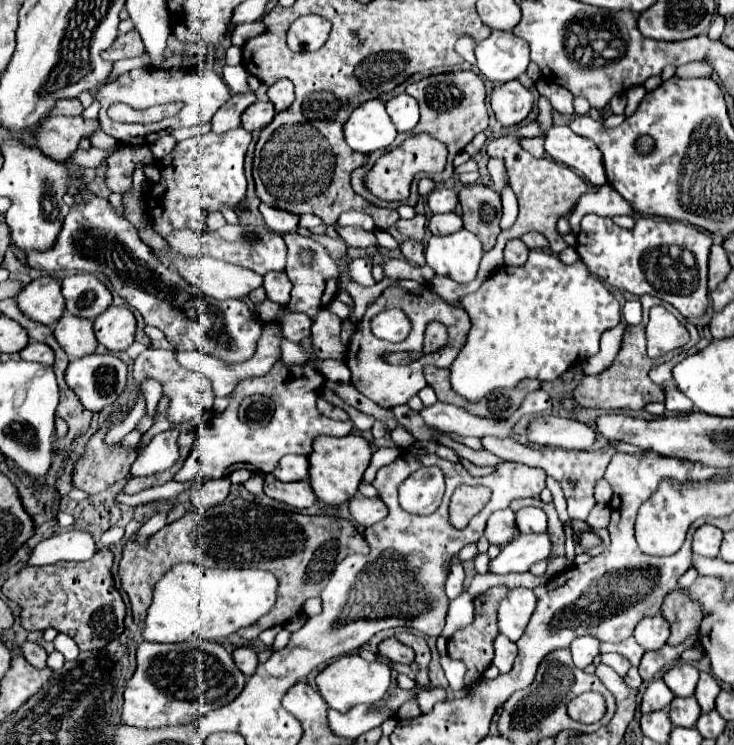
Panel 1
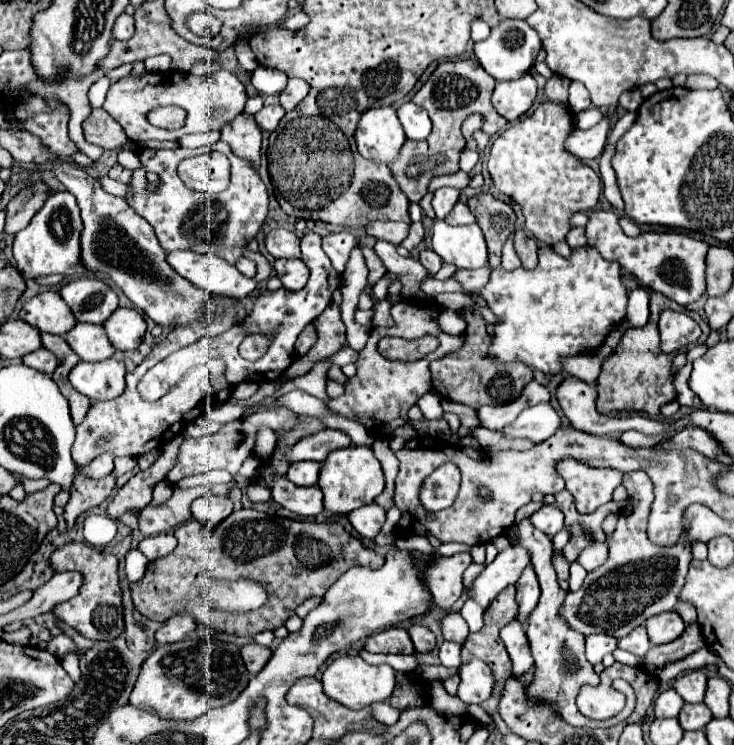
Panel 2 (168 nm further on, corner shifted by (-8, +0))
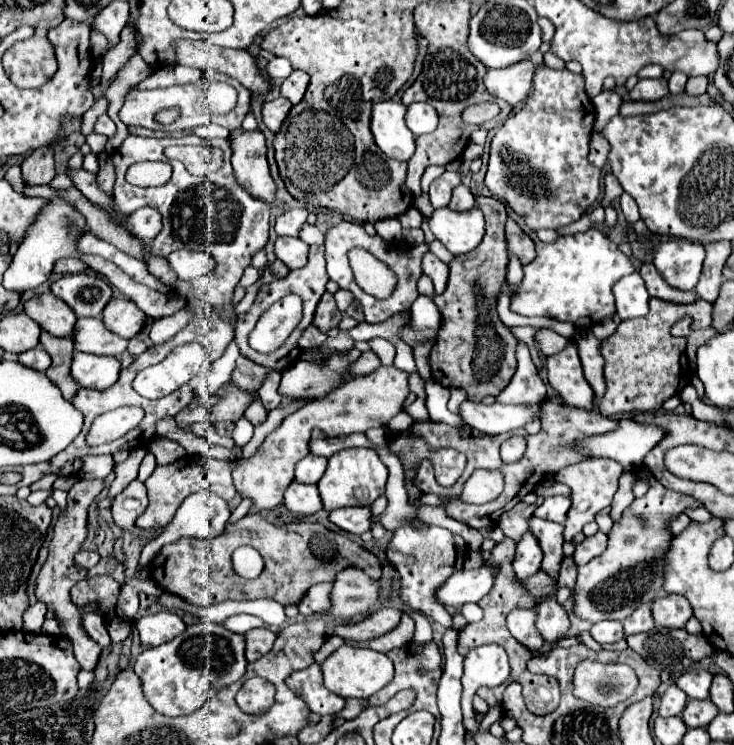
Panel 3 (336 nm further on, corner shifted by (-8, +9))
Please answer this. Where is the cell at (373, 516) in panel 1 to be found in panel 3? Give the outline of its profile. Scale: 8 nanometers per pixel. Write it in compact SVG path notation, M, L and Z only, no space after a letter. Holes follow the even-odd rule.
M371 507L335 509L331 511L329 521L353 535L363 535L365 531L371 529Z

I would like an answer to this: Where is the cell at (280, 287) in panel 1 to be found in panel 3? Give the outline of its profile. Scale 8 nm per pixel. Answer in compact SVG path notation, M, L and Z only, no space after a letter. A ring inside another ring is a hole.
M279 237L275 241L277 259L283 261L291 271L303 269L303 265L307 265L307 251L309 245L297 237Z

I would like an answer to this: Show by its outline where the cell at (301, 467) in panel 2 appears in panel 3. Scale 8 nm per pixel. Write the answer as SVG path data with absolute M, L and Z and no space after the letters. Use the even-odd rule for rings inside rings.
M307 455L295 465L295 481L299 483L317 483L327 469L327 459L317 455Z

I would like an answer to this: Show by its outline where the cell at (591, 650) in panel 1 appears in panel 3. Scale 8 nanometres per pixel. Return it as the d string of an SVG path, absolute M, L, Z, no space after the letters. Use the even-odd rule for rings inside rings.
M601 621L601 623L595 623L591 627L591 637L605 645L605 643L617 643L621 641L625 635L623 635L623 625L619 621Z

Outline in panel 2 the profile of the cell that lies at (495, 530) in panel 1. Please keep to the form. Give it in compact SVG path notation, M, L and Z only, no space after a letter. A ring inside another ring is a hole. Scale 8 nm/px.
M529 520L519 522L517 528L511 528L511 532L515 532L519 536L519 544L531 554L531 562L537 564L537 578L541 584L541 598L537 608L529 614L527 620L527 638L529 638L529 646L531 646L531 654L535 658L535 680L529 686L529 696L545 700L549 704L555 706L555 710L573 726L587 726L587 728L609 728L615 726L617 722L625 720L633 708L635 708L635 692L631 688L629 682L625 680L615 680L613 688L621 690L627 696L627 704L623 708L623 712L619 712L617 716L611 716L607 720L591 720L587 716L583 716L575 704L577 694L581 690L581 686L589 684L589 686L597 686L599 684L599 674L595 674L593 666L587 662L585 658L585 636L577 630L571 630L565 622L565 618L559 614L563 600L567 596L565 590L561 590L561 586L557 584L557 574L555 568L551 564L553 558L553 542L547 534L543 534L541 530L537 530Z

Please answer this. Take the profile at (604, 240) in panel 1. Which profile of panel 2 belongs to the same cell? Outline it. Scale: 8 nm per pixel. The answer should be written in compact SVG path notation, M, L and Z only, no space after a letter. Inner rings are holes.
M597 210L589 214L587 244L597 248L605 260L619 262L629 274L633 274L643 286L665 294L681 306L689 306L699 300L705 290L705 254L709 244L693 238L685 232L645 232L637 238L623 234L619 220L613 212Z

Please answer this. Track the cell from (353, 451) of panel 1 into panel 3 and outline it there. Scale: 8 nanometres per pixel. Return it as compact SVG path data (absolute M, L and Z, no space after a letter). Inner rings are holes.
M355 447L343 449L329 457L327 471L319 481L319 493L323 499L323 507L327 511L351 505L371 505L379 495L385 493L387 483L387 467L381 463L379 455L373 449Z

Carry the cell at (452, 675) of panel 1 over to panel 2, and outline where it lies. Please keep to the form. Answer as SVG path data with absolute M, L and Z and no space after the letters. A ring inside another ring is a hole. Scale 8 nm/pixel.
M471 660L461 666L461 684L457 688L457 696L467 704L481 704L491 698L495 676L491 668L483 660Z

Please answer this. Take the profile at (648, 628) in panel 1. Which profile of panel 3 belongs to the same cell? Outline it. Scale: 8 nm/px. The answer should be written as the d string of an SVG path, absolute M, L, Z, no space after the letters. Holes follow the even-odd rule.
M665 595L655 599L651 611L653 611L655 625L671 627L671 629L685 627L685 623L693 615L689 601L681 595Z

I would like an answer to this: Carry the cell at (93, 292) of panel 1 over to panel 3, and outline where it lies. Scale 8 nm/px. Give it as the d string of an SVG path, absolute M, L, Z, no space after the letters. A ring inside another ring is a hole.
M89 271L63 275L51 285L51 291L55 297L63 299L77 317L101 317L111 299L109 283Z

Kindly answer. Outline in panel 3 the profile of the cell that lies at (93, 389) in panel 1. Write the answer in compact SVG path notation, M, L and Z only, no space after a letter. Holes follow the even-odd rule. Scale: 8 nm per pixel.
M77 353L73 357L71 375L81 387L105 391L111 385L115 385L119 373L121 373L121 363L117 357L89 355L89 353Z

